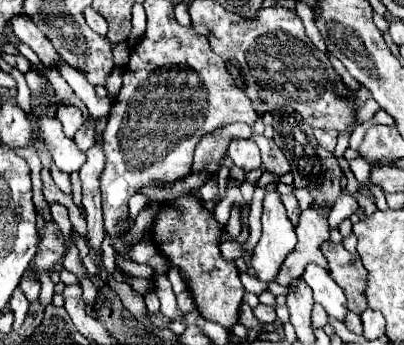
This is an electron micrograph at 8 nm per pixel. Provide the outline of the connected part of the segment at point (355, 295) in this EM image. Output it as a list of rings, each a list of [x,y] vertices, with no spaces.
[[[326,240],[320,250],[328,260],[330,276],[346,294],[348,310],[362,314],[366,310],[364,292],[368,282],[368,270],[362,266],[362,258],[348,252],[342,244],[334,244],[332,240]]]

